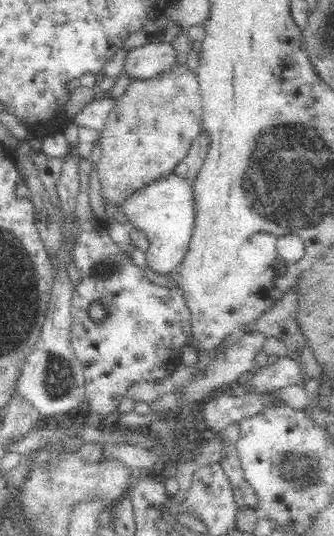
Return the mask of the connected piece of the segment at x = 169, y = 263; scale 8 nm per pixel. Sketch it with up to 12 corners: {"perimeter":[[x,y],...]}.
{"perimeter":[[157,177],[123,196],[124,223],[146,238],[146,269],[183,263],[190,182]]}

